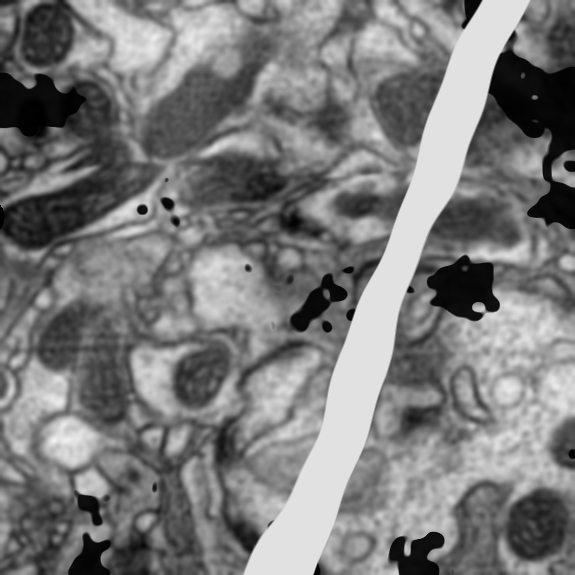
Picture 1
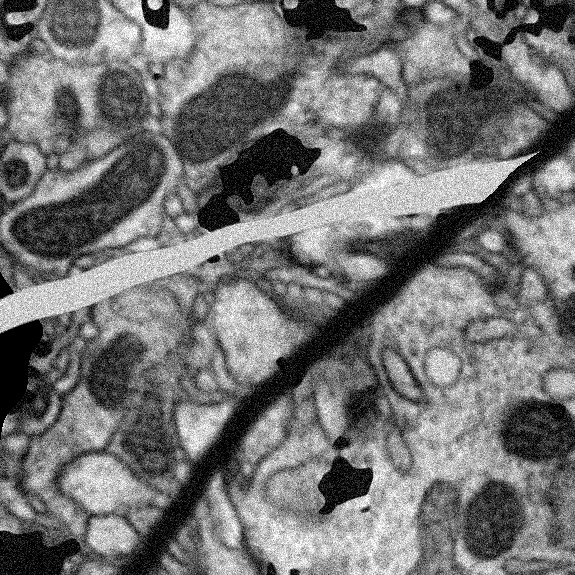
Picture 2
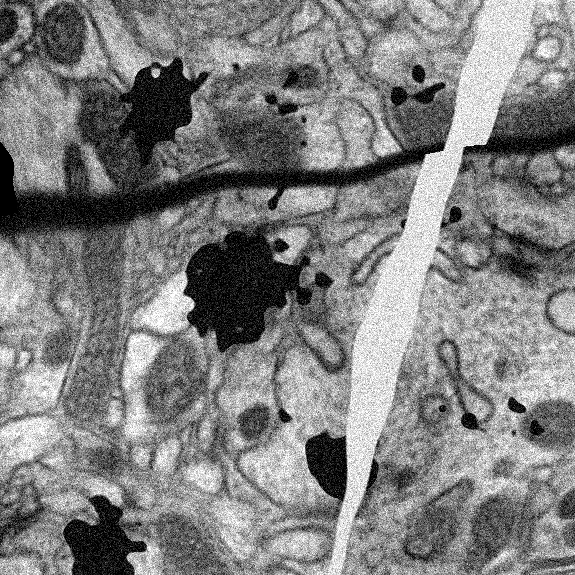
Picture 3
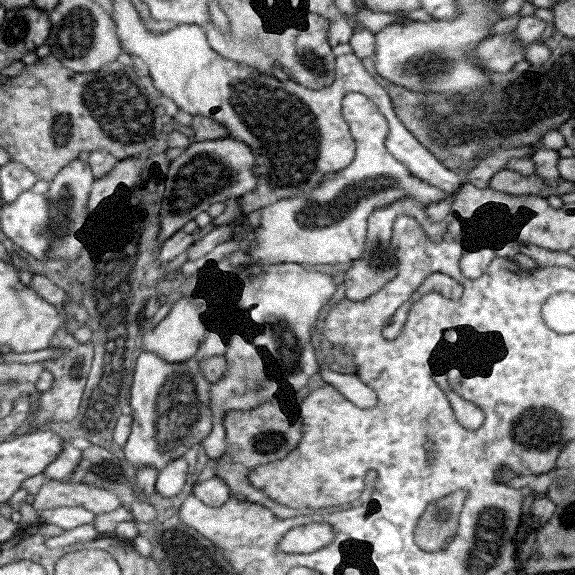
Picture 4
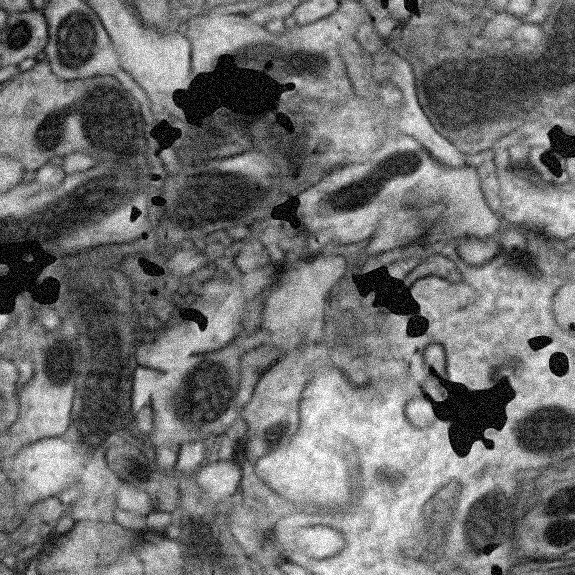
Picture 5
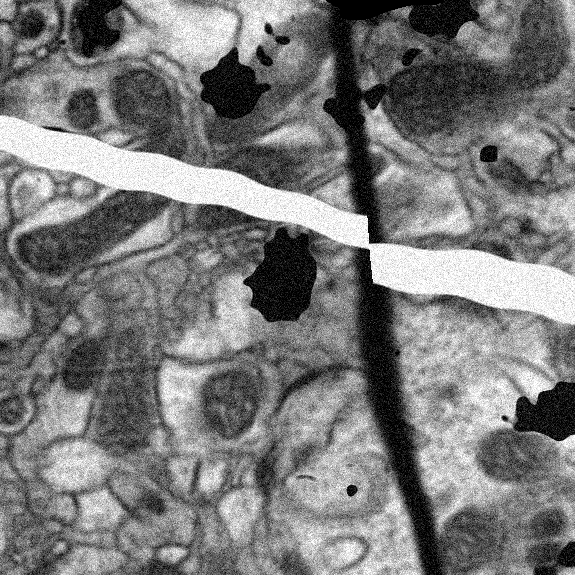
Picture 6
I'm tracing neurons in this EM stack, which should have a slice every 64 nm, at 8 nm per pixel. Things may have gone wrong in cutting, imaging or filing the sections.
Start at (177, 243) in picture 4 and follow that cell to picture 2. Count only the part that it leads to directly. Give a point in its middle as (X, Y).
(214, 270)

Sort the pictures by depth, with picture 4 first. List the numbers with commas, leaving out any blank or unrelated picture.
4, 3, 5, 6, 1, 2

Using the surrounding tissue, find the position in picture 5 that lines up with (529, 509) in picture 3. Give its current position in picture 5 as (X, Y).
(513, 508)

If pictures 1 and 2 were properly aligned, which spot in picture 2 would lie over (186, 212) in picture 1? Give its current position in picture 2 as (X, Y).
(191, 226)

